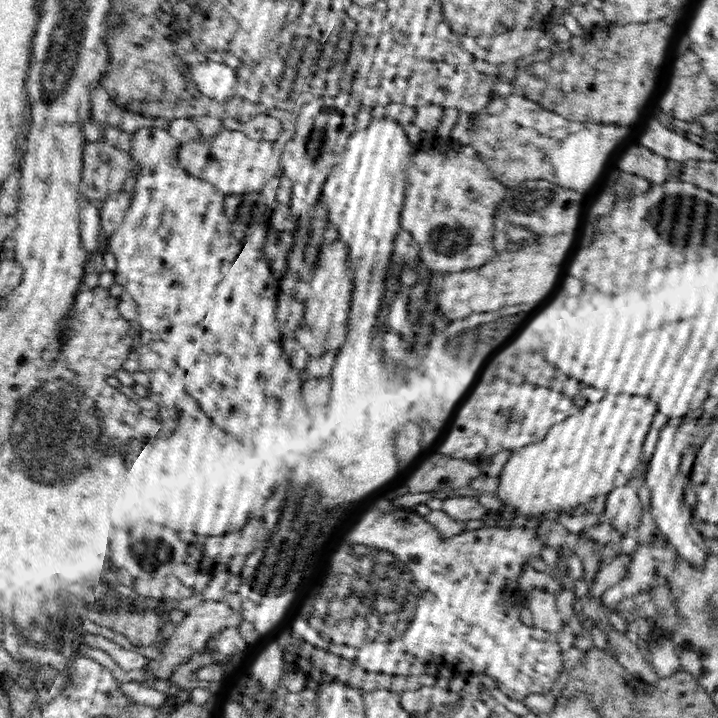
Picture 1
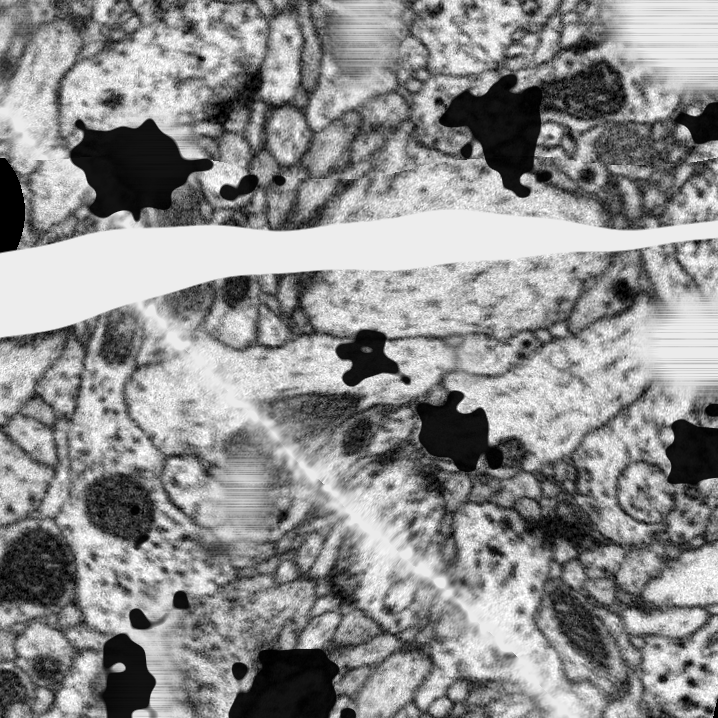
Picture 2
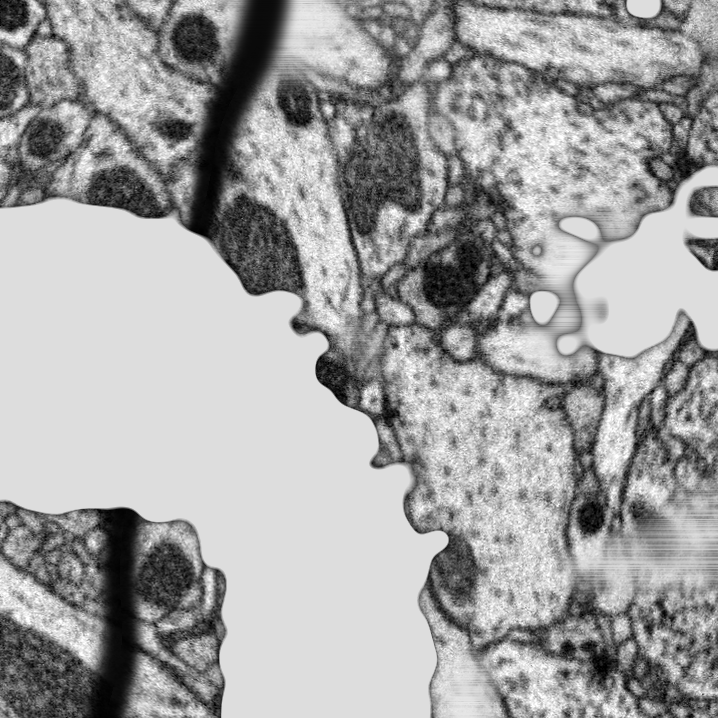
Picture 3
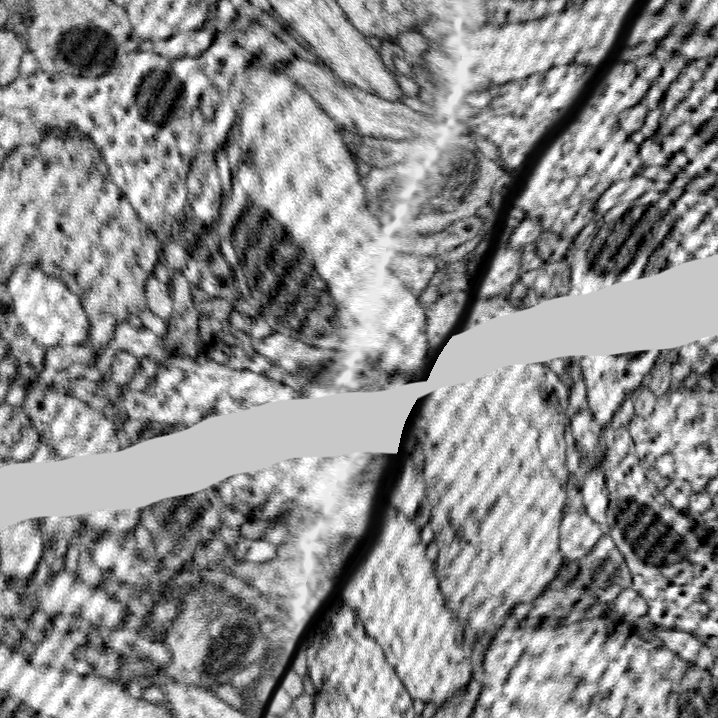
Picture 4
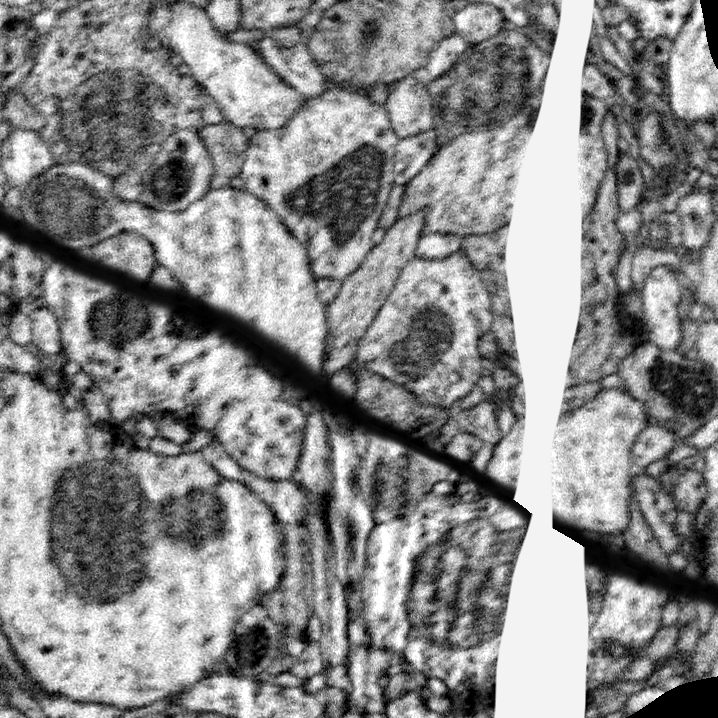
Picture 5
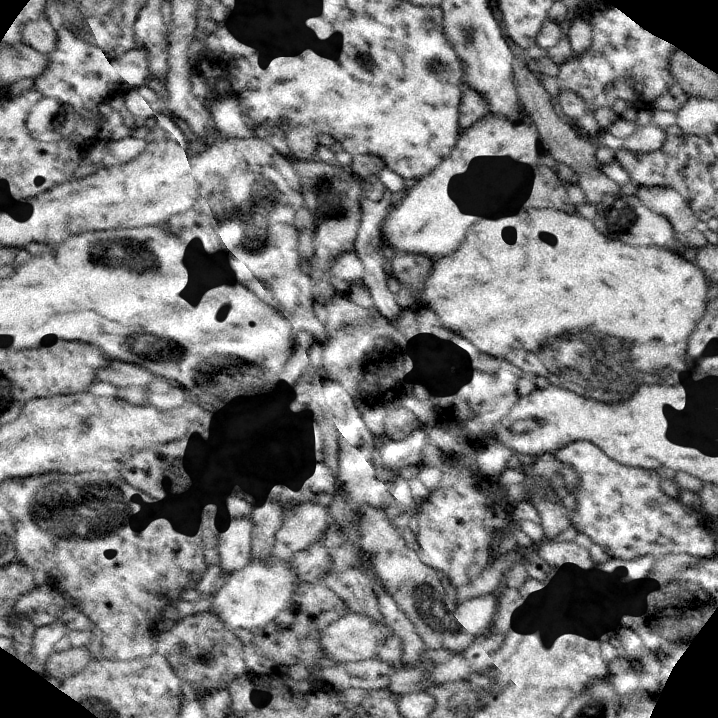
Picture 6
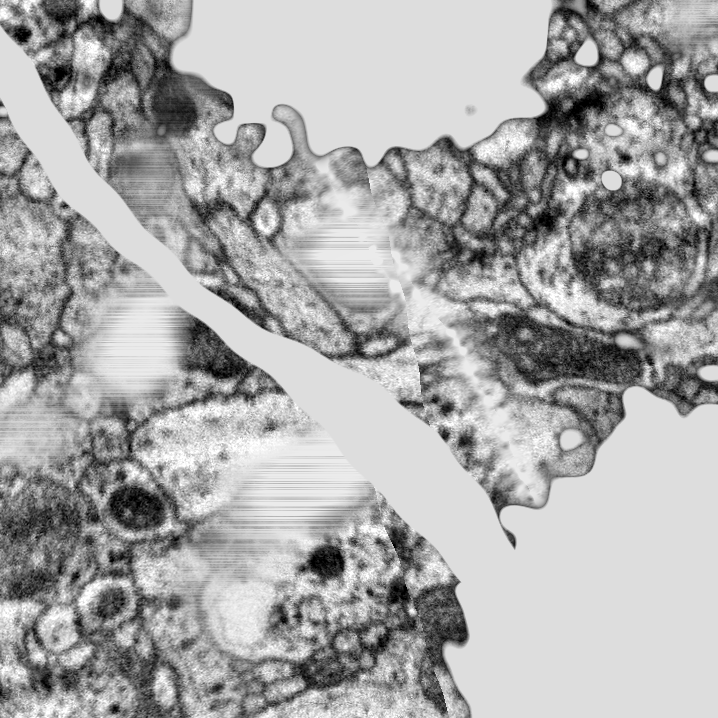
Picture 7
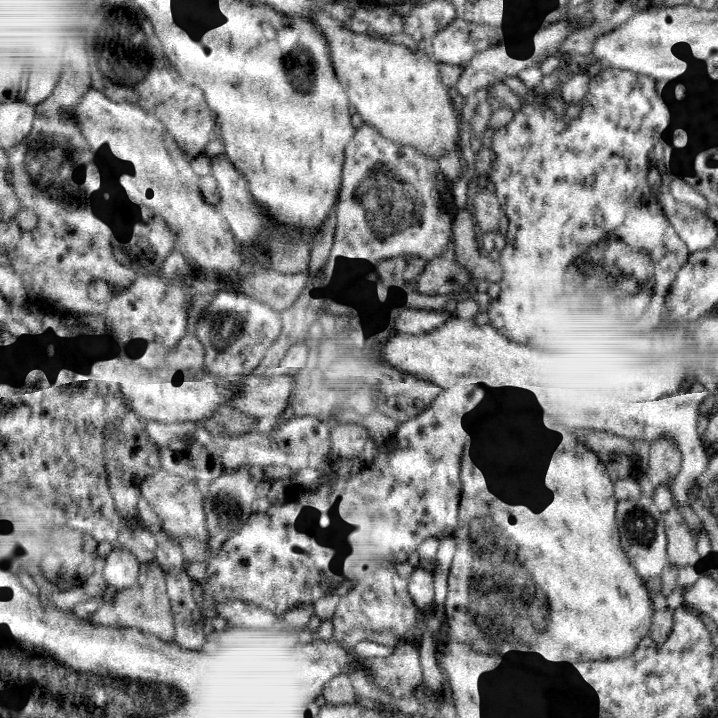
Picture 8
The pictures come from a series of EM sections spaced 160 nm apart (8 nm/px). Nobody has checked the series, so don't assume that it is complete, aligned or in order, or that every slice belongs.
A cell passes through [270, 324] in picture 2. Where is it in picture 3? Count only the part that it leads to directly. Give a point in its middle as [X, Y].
[393, 311]

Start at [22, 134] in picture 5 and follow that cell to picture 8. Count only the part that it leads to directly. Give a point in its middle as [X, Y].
[121, 569]

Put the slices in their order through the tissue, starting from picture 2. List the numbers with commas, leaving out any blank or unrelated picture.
2, 4, 3, 6, 8, 1, 7, 5

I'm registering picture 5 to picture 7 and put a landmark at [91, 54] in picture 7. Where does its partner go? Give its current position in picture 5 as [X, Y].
[612, 2]

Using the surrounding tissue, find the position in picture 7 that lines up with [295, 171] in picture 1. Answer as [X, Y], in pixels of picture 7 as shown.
[192, 518]

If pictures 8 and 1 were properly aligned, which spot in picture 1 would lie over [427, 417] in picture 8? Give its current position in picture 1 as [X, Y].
[303, 402]

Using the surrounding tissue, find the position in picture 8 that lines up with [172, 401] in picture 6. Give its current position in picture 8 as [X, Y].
[208, 207]

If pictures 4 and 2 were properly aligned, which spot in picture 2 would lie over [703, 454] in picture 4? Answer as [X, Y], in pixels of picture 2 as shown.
[498, 3]

